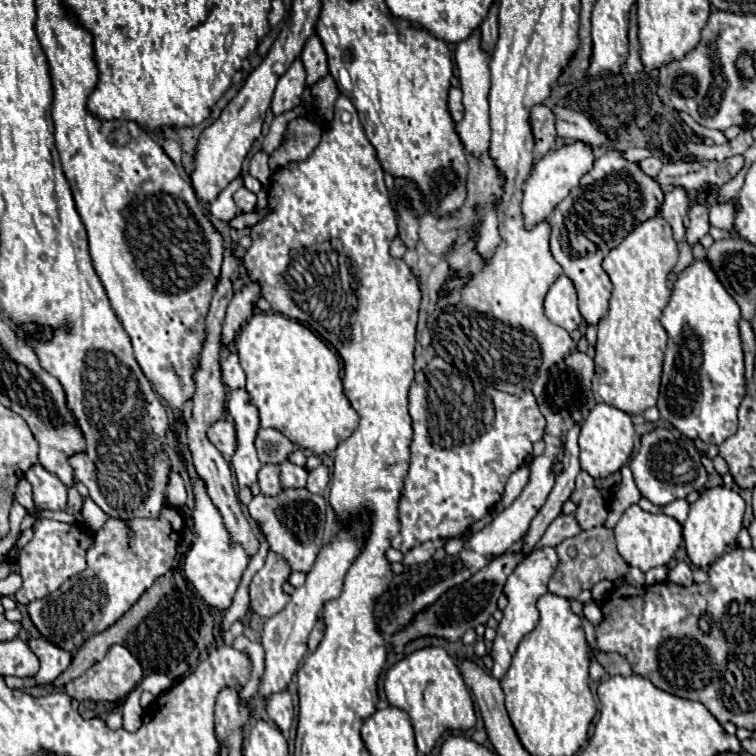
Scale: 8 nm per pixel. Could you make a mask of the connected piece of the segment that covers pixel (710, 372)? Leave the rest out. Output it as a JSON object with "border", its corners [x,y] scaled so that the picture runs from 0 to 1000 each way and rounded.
{"border":[[[934,341],[915,344],[894,365],[886,399],[873,423],[884,439],[884,463],[870,540],[910,579],[952,587],[976,566],[974,542],[987,524],[976,423],[974,397],[960,386]]]}

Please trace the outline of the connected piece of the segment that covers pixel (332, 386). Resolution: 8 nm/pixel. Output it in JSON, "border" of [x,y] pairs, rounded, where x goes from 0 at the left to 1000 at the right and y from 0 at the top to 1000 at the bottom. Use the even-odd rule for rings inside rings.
{"border":[[[336,415],[320,431],[310,452],[317,481],[325,492],[325,519],[331,521],[331,534],[344,545],[347,566],[365,566],[394,593],[407,593],[421,603],[442,598],[444,590],[471,569],[471,545],[452,519],[450,479],[444,468],[405,431],[373,415]]]}

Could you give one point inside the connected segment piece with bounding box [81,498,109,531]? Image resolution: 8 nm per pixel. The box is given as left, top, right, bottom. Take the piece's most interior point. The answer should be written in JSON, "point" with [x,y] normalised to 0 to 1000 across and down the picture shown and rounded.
{"point":[124,684]}

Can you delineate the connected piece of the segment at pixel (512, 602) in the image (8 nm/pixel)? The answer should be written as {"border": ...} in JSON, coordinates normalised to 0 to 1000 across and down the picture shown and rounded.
{"border":[[[709,725],[704,728],[683,751],[680,757],[672,762],[672,770],[667,775],[667,786],[672,791],[672,802],[667,804],[667,817],[659,825],[656,833],[656,847],[653,847],[653,857],[651,857],[651,870],[653,870],[653,884],[651,884],[651,894],[653,897],[664,897],[667,889],[675,881],[677,865],[685,854],[685,849],[709,831],[712,825],[712,807],[709,807],[709,796],[717,786],[725,783],[725,770],[730,765],[730,759],[738,754],[738,733],[735,725]]]}

